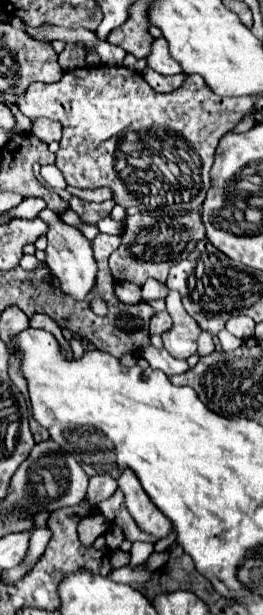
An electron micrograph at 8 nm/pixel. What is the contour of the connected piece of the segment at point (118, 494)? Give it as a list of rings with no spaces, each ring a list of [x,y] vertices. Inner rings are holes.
[[[115,490],[115,494],[101,502],[99,504],[99,512],[111,522],[111,524],[117,524],[121,530],[123,530],[123,536],[131,542],[135,540],[143,540],[143,542],[153,542],[155,538],[145,534],[143,530],[139,530],[139,526],[135,524],[135,520],[131,518],[131,514],[127,512],[125,508],[125,502],[123,502],[123,492],[121,490]]]

